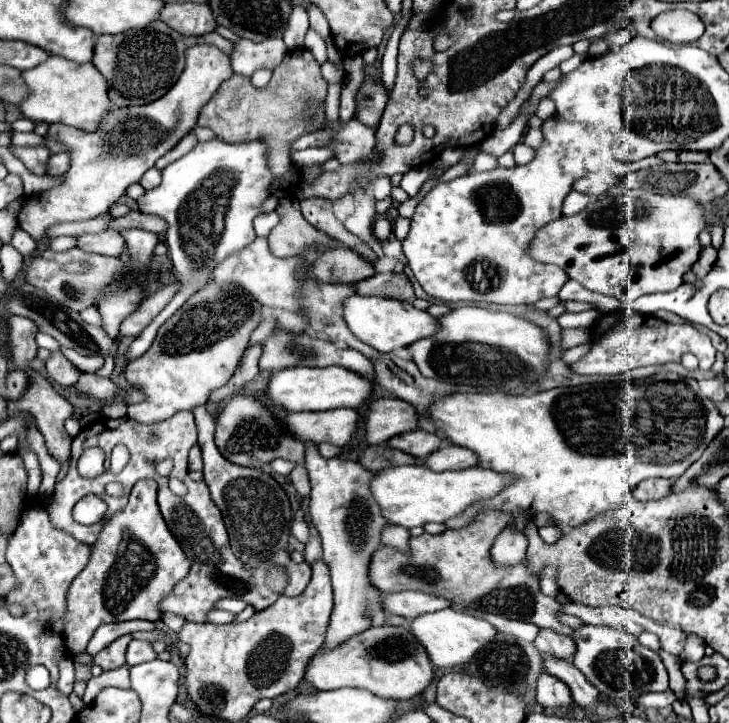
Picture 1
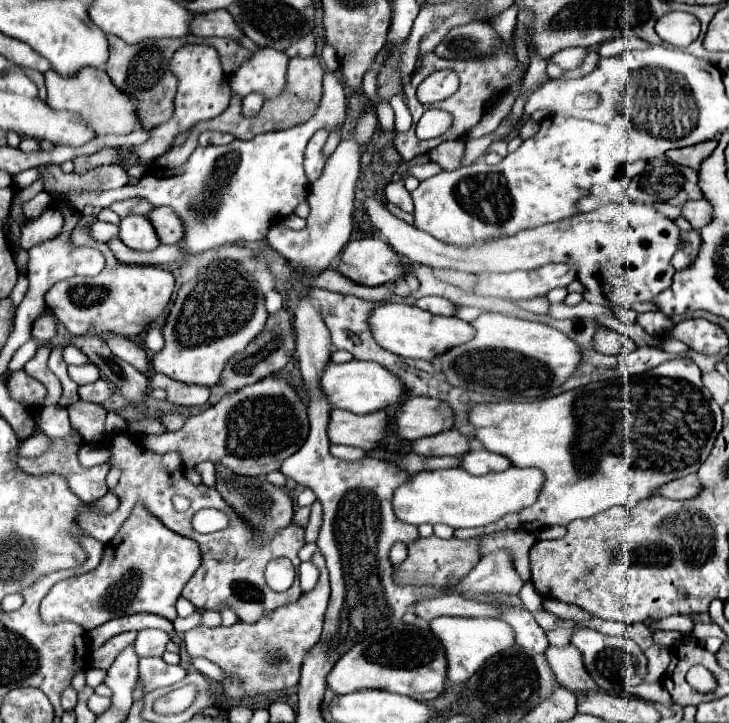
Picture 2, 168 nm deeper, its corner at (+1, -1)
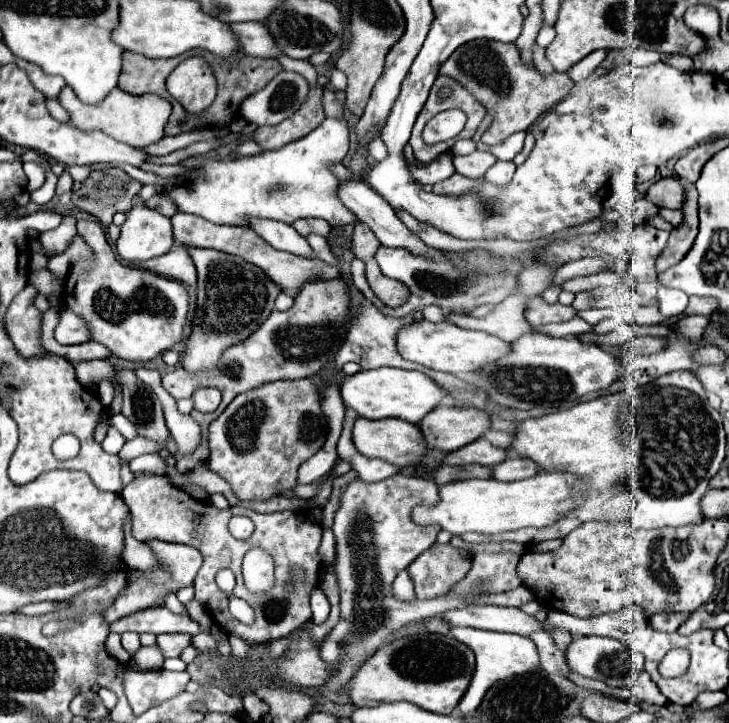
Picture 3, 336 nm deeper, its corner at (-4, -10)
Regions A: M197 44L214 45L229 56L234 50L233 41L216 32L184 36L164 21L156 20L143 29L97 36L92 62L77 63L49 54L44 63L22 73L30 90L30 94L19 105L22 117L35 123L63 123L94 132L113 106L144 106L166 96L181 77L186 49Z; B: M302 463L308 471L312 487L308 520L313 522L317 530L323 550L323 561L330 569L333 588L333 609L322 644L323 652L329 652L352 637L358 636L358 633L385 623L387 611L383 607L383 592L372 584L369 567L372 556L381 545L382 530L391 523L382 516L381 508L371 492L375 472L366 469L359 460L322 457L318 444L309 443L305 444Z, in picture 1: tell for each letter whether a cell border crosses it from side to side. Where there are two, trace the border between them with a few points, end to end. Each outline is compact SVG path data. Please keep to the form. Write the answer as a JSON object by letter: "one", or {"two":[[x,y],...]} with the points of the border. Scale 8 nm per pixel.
{"A":{"two":[[92,62],[105,79],[109,100],[113,105]]},"B":"one"}

